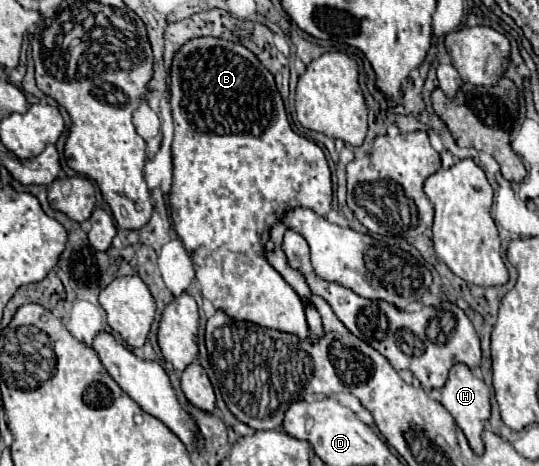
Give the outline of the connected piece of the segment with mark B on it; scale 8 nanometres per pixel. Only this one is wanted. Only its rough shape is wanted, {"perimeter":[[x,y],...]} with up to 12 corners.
{"perimeter":[[242,43],[172,59],[170,215],[204,299],[308,337],[268,263],[288,209],[330,211]]}

